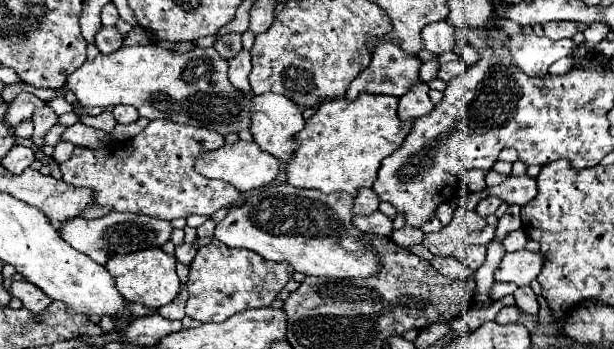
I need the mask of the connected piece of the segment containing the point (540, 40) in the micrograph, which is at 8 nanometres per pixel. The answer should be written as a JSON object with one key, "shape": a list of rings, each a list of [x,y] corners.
{"shape":[[[519,33],[513,35],[507,43],[511,55],[515,57],[515,63],[527,73],[527,75],[545,75],[549,65],[559,61],[561,57],[571,57],[573,53],[585,57],[589,55],[589,49],[585,45],[575,45],[571,39],[551,41],[545,35],[537,37],[535,33]]]}

